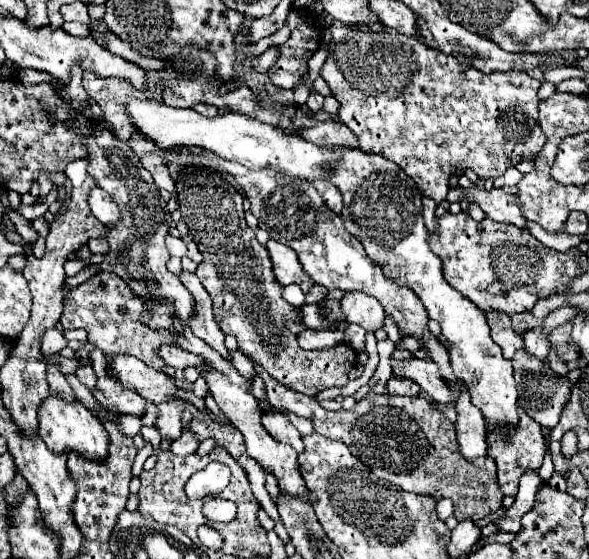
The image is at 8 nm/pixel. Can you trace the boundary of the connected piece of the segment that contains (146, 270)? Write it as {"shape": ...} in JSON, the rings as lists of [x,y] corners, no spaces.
{"shape":[[[102,132],[100,142],[88,138],[88,154],[90,176],[94,176],[98,186],[106,190],[120,206],[120,222],[114,230],[106,228],[110,252],[100,264],[102,270],[118,274],[138,298],[140,294],[146,294],[146,298],[154,298],[154,302],[158,298],[170,298],[174,302],[174,314],[178,314],[178,322],[188,324],[196,314],[196,302],[192,294],[180,284],[180,278],[166,268],[170,254],[164,240],[172,218],[166,208],[166,200],[160,196],[160,190],[154,184],[150,172],[142,166],[132,148],[114,140],[110,132]]]}

